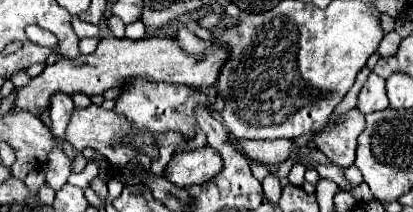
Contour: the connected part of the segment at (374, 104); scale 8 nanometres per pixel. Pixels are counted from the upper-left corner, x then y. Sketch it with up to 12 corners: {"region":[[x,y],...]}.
{"region":[[371,72],[359,92],[363,114],[387,108],[385,80]]}

